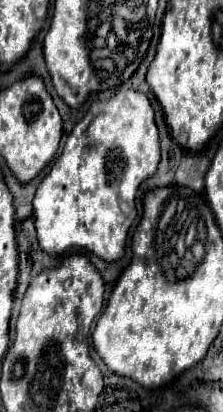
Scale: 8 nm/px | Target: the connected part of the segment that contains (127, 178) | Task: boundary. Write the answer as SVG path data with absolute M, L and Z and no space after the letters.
M121 88L111 98L97 102L99 112L87 114L85 120L75 124L73 132L69 134L65 148L57 162L53 164L51 172L41 180L33 198L33 218L37 228L37 240L41 248L51 254L59 256L71 248L83 248L87 252L97 254L99 258L113 262L123 256L127 232L135 222L135 196L139 184L153 176L161 158L159 152L159 132L155 126L155 112L149 98L143 92L133 88Z

